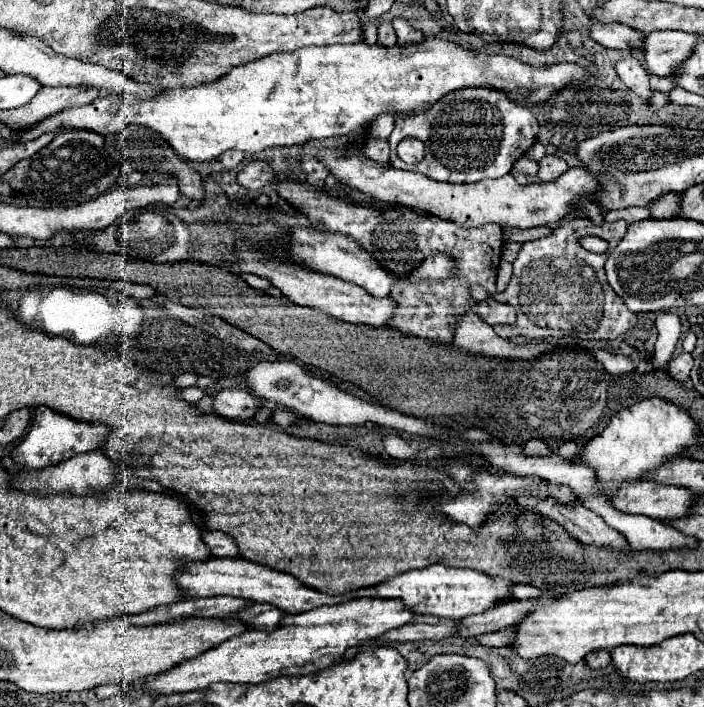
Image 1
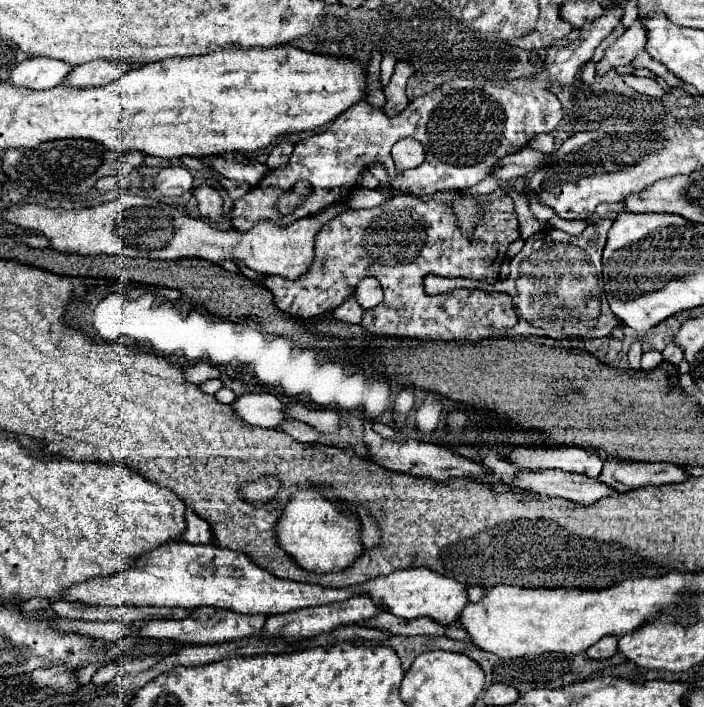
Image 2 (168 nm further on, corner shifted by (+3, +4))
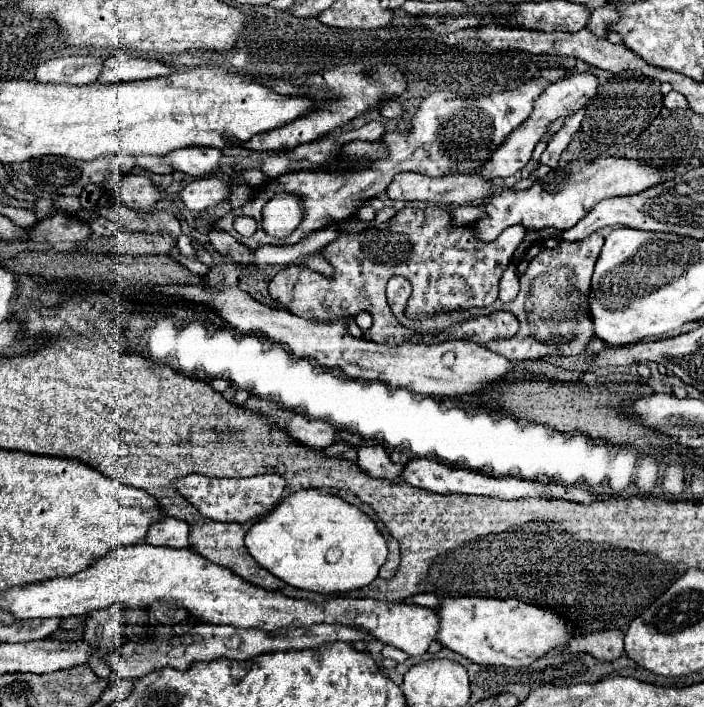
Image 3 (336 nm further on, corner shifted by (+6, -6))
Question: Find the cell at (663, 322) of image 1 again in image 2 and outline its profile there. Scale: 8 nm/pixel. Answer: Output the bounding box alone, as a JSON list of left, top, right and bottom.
[641,349,663,369]

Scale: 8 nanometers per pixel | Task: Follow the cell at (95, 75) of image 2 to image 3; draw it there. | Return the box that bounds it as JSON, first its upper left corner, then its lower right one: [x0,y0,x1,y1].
[98,53,176,83]

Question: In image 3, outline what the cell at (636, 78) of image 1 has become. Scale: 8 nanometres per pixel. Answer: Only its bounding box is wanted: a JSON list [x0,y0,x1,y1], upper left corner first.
[664,91,688,109]

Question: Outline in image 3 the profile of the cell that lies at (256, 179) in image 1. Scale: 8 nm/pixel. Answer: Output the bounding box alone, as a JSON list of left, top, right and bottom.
[162,147,222,177]

